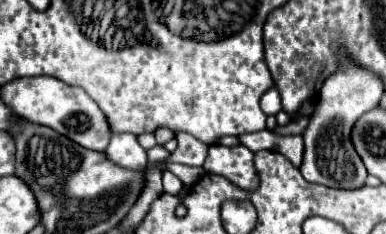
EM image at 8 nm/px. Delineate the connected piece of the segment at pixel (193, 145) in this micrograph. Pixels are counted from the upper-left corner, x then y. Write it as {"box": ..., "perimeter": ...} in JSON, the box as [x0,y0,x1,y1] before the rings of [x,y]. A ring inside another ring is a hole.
{"box":[168,131,208,167],"perimeter":[[[184,131],[176,133],[176,141],[178,141],[178,147],[170,155],[168,161],[182,163],[182,165],[194,165],[194,167],[200,167],[204,163],[206,153],[208,153],[208,145],[204,145],[202,141],[198,141],[196,137],[192,137]]]}

